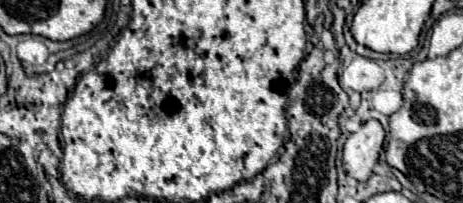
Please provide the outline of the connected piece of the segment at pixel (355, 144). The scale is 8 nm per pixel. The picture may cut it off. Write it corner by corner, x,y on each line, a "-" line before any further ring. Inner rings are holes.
369,120
359,132
351,134
343,146
343,168
357,182
369,180
383,148
385,130
377,120

